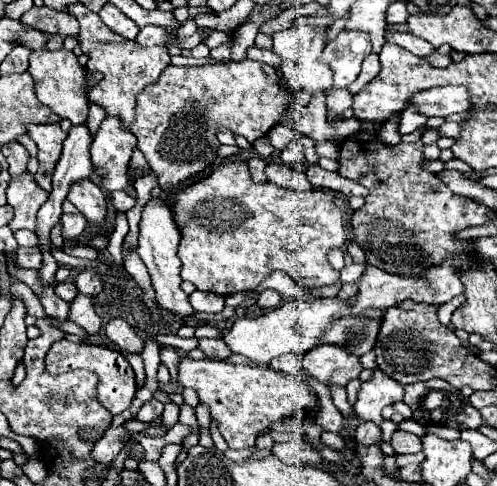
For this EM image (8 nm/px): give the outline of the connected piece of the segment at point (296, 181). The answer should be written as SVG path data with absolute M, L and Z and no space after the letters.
M269 164L265 168L265 176L269 182L285 186L285 188L295 188L295 190L309 190L311 184L303 172L297 172L285 164Z

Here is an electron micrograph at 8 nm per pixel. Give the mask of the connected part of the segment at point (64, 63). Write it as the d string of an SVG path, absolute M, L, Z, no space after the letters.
M39 48L39 50L31 50L31 58L29 58L29 70L27 70L33 80L35 80L35 92L37 98L49 106L55 114L59 114L61 118L71 120L73 124L83 124L87 120L87 96L85 96L85 82L83 82L83 68L77 62L77 56L71 50L59 48L59 50L49 50L49 48Z

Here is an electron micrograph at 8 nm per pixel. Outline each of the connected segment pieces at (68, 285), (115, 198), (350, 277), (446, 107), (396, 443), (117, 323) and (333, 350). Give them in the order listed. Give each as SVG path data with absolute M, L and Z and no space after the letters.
M59 282L57 286L55 286L55 294L59 296L59 298L63 298L65 302L73 302L75 300L75 296L79 294L77 292L77 286L75 286L75 282Z
M113 192L111 202L117 210L131 210L135 206L135 198L131 198L127 192Z
M357 262L347 264L347 266L341 270L341 280L343 280L343 282L353 282L353 280L357 280L357 278L365 272L365 268L367 268L367 264L357 264Z
M435 86L417 92L417 96L411 96L407 106L415 106L415 110L427 118L431 116L447 118L449 114L469 110L469 92L457 86Z
M397 430L391 436L391 446L393 446L395 454L417 454L423 448L419 436L409 434L409 432L403 432L403 430Z
M113 318L105 328L109 340L119 346L119 350L129 354L139 354L143 350L143 338L121 318Z
M317 346L305 358L303 366L307 374L323 384L339 384L345 386L349 380L357 378L361 372L359 358L345 352L345 348L337 346Z

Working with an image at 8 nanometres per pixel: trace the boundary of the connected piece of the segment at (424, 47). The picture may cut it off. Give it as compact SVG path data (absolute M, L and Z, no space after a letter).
M393 32L393 34L385 34L385 40L391 42L391 44L397 44L397 46L401 46L401 48L407 48L407 50L413 52L415 56L429 56L429 54L435 50L429 42L425 42L425 40L421 40L421 38L413 36L413 34Z

